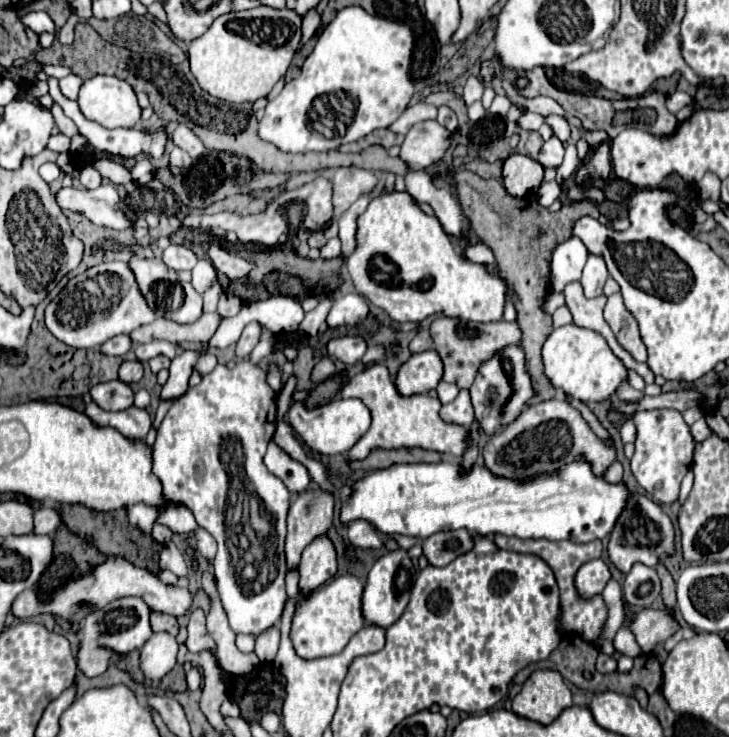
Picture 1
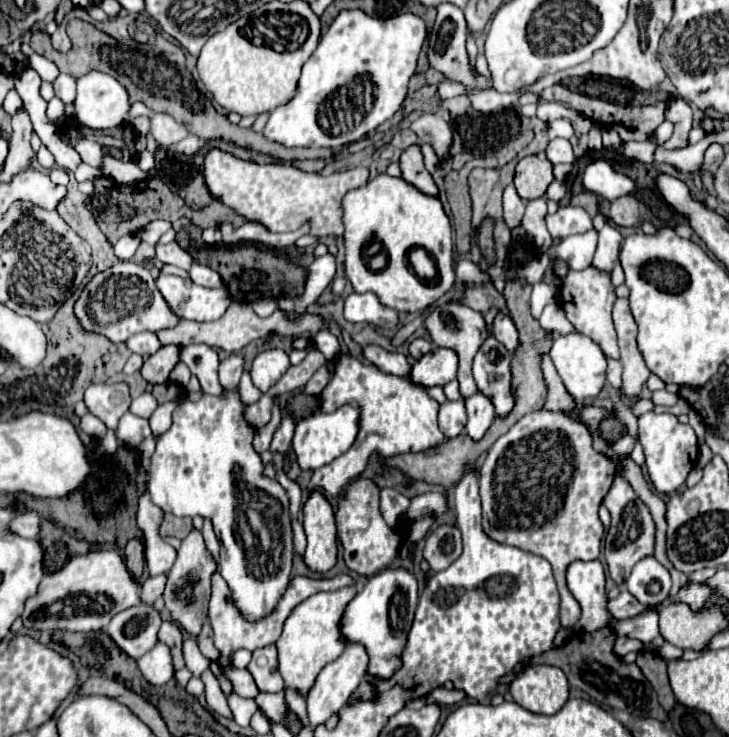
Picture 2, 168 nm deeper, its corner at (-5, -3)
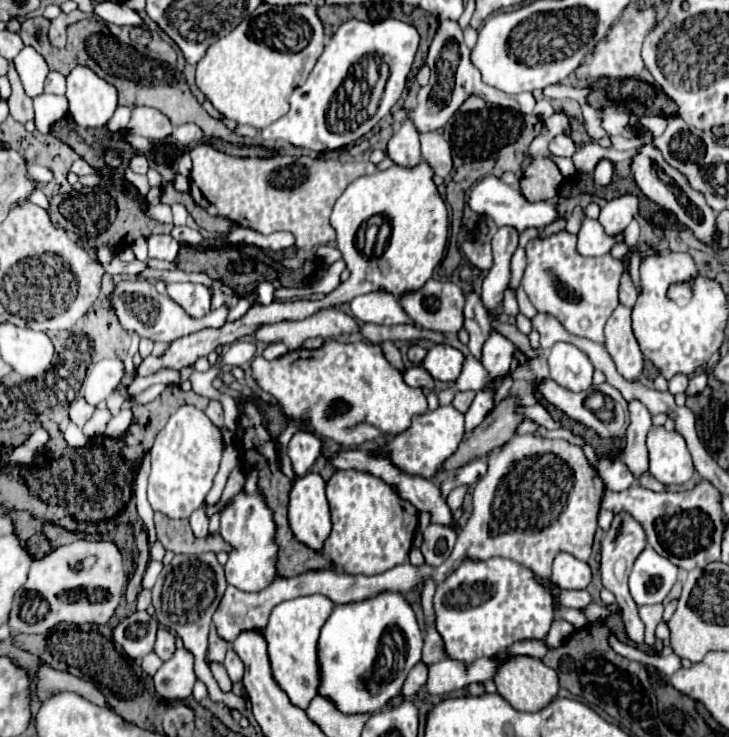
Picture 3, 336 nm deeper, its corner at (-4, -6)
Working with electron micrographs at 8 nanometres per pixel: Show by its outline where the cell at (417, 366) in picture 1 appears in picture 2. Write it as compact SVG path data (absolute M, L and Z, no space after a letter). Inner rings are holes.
M437 347L415 361L411 371L411 381L423 387L433 387L433 385L443 387L445 383L455 379L457 367L459 367L457 353L453 349Z

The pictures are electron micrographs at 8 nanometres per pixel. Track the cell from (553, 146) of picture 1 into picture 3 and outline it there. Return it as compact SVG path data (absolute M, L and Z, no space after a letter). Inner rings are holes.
M558 134L552 142L550 142L550 154L552 156L566 156L566 158L572 158L574 154L574 142L572 138L564 136L564 134Z

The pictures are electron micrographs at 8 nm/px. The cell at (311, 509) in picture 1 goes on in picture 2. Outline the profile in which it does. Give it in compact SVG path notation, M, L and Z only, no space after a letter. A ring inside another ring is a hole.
M337 355L333 359L333 375L321 391L321 411L331 413L339 405L359 407L359 433L347 453L333 459L331 463L313 471L309 491L323 491L329 497L337 497L343 487L359 477L371 457L393 457L409 451L425 451L443 441L443 433L437 425L439 403L427 395L423 385L411 379L401 379L381 373L371 363L361 363L353 355Z

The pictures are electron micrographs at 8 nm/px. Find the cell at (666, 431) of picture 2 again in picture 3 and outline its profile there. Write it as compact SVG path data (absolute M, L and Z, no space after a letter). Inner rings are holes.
M652 426L646 444L650 454L650 474L658 482L678 486L692 478L692 458L686 440L676 430L668 432L664 426Z

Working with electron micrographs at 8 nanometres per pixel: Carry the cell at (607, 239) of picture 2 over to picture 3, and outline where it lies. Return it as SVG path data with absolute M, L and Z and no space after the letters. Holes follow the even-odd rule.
M626 194L606 202L600 210L598 222L602 224L606 234L622 234L624 228L634 218L634 214L638 214L638 198L632 194Z

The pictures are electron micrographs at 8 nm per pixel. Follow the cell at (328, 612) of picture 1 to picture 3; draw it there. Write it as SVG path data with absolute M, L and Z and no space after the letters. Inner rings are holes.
M322 594L302 596L288 602L278 604L272 610L270 622L266 626L266 642L268 642L268 656L272 664L272 674L278 686L288 694L290 702L302 710L308 708L314 696L318 694L318 634L328 620L334 602Z

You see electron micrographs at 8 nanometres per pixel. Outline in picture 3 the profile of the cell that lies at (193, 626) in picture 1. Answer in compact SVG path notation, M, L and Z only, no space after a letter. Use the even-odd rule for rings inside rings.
M210 628L210 636L208 636L208 660L210 662L224 662L228 644L216 634L214 628Z

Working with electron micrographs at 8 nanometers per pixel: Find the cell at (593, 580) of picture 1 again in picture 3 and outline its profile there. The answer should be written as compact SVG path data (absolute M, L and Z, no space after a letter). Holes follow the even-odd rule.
M562 552L554 558L552 582L556 586L562 586L562 590L584 590L592 582L592 570L588 562Z

